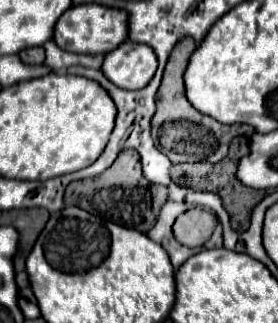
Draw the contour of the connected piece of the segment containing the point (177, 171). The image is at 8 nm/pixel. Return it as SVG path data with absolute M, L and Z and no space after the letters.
M239 136L231 142L231 148L229 148L229 154L227 158L223 158L219 164L173 164L173 170L171 170L171 176L175 182L179 184L185 184L189 186L191 190L201 190L201 192L207 192L211 190L213 194L217 194L227 210L227 214L231 216L231 224L235 228L235 232L241 232L241 228L245 230L249 226L249 216L251 216L251 210L253 206L261 200L261 194L257 190L251 190L247 186L243 186L241 182L237 182L235 178L235 170L237 170L237 164L239 160L249 152L249 142L247 138Z

